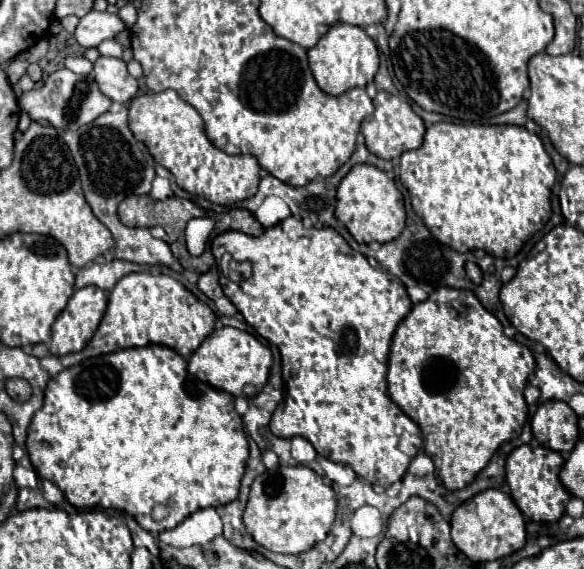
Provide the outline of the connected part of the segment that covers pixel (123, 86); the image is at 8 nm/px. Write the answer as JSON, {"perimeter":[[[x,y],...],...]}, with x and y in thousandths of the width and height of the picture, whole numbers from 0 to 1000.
{"perimeter":[[[170,100],[163,107],[163,142],[176,167],[200,181],[217,181],[235,163],[235,139],[221,132],[217,114],[207,104]]]}

